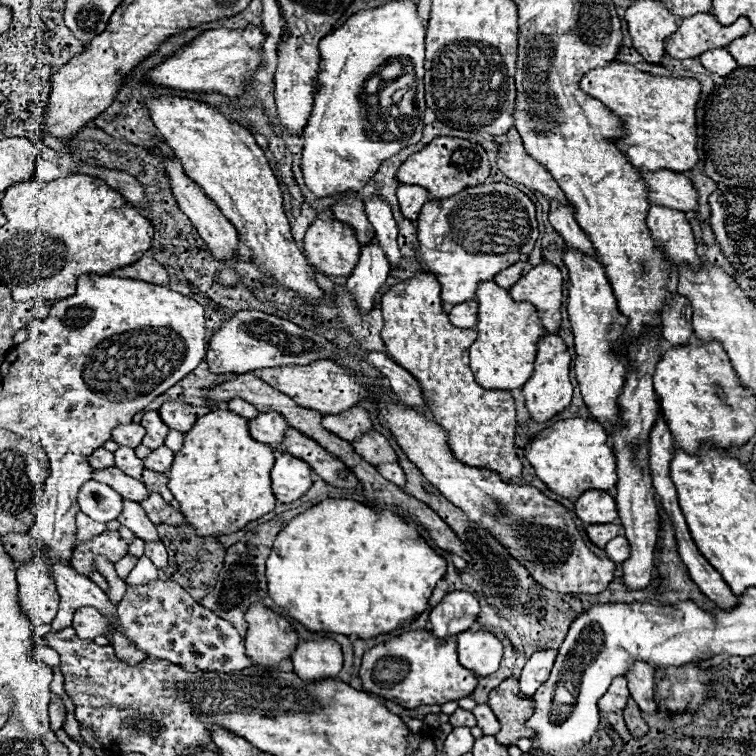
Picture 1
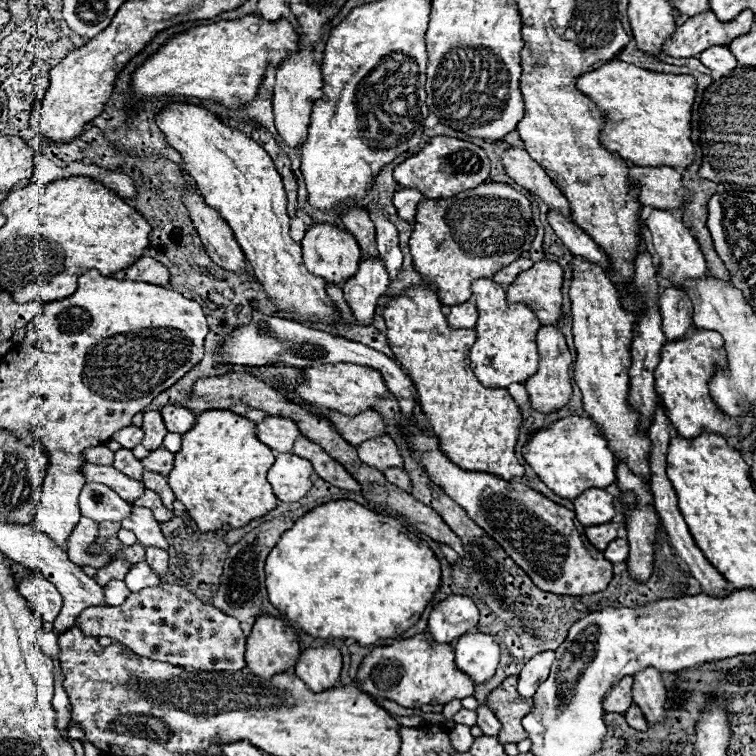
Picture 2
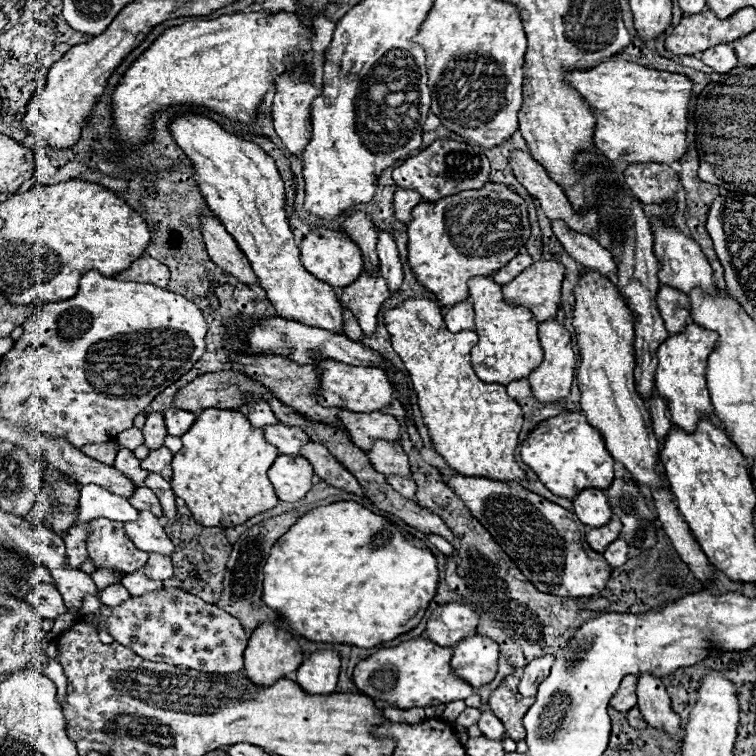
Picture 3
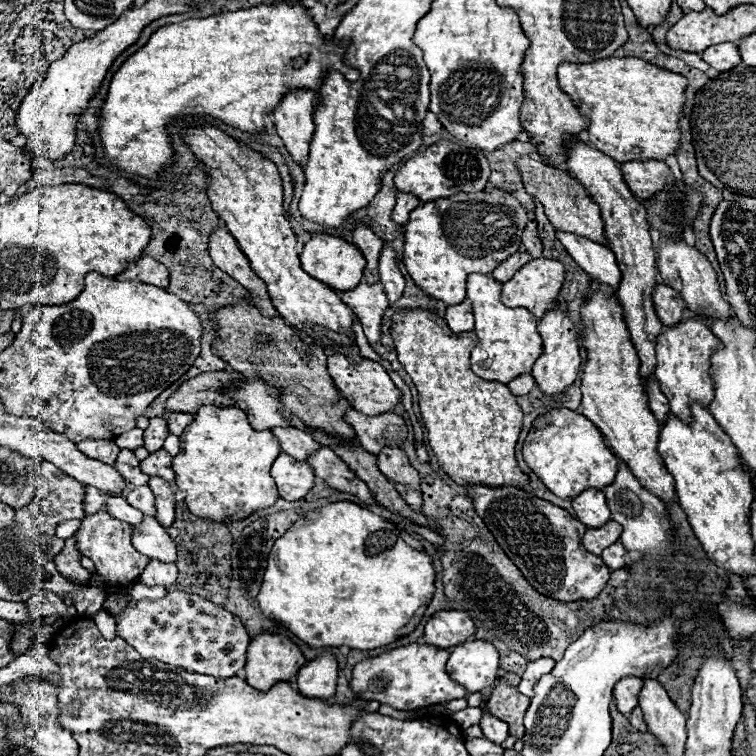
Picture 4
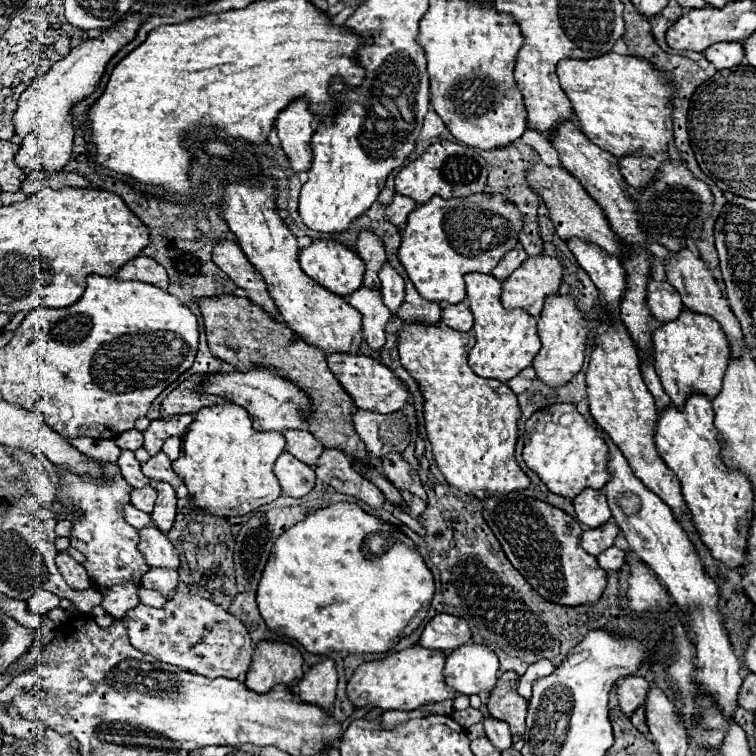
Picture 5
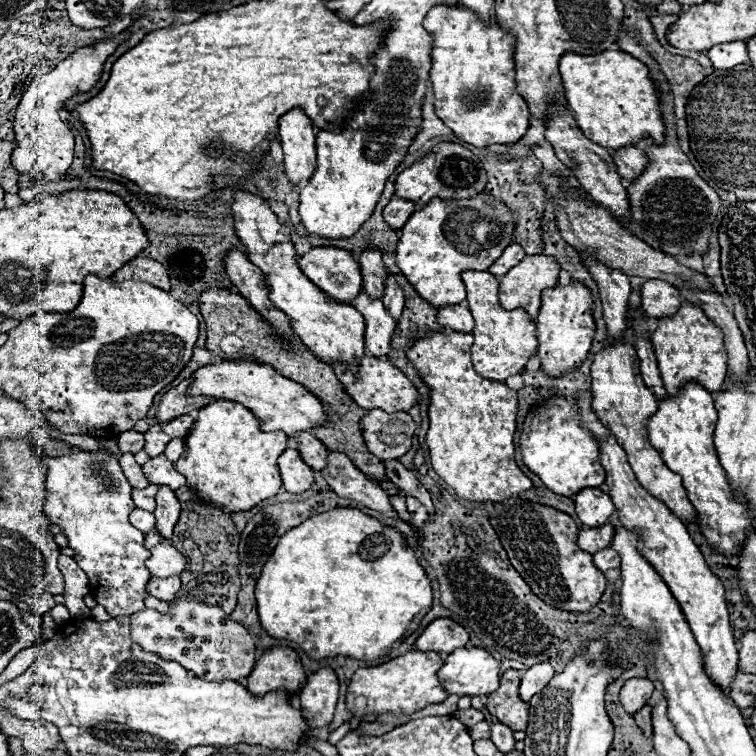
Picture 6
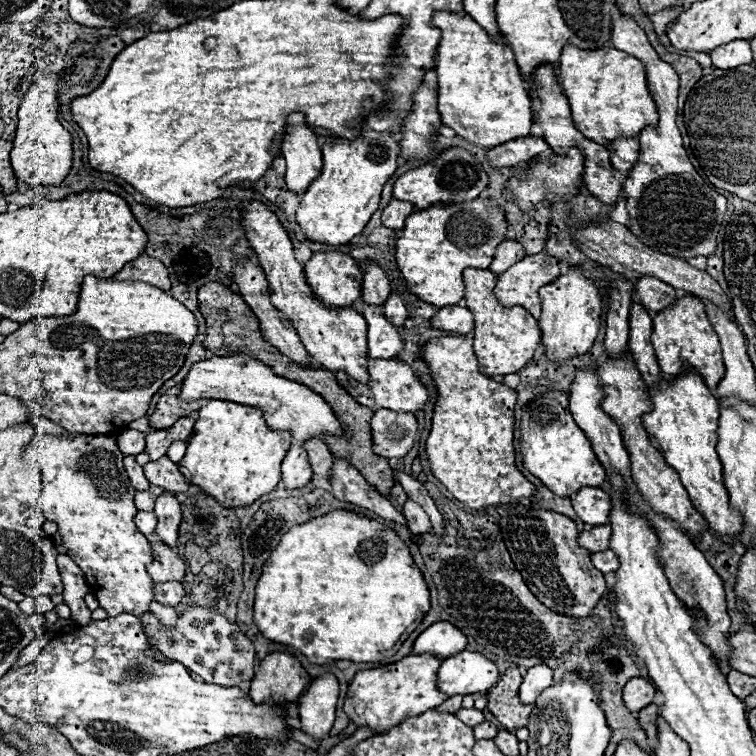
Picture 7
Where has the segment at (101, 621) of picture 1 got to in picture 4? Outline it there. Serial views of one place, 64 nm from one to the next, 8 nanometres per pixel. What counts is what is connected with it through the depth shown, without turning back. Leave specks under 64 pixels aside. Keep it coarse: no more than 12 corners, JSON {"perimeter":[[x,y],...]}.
{"perimeter":[[172,590],[134,600],[116,632],[188,672],[236,676],[250,636],[240,618]]}

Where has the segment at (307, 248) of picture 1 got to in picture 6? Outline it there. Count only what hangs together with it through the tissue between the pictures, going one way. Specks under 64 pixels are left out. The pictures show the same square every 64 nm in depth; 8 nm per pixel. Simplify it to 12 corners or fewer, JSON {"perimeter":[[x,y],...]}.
{"perimeter":[[312,248],[300,268],[348,304],[362,292],[360,264],[346,250]]}

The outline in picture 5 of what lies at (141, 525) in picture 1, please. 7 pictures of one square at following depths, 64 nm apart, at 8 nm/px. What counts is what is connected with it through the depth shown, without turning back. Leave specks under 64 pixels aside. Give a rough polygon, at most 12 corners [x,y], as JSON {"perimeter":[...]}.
{"perimeter":[[156,526],[140,530],[150,568],[180,568],[180,554]]}

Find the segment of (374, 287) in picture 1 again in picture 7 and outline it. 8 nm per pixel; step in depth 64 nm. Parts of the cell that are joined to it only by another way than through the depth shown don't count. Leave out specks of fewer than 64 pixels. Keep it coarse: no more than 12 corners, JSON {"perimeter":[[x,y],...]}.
{"perimeter":[[366,304],[368,356],[396,360],[402,338],[384,318],[384,310]]}

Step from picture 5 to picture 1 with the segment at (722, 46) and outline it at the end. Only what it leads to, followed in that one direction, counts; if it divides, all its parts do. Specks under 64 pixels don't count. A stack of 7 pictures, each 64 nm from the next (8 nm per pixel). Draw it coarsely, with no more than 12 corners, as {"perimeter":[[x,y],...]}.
{"perimeter":[[726,48],[700,54],[700,64],[720,76],[736,70]]}

